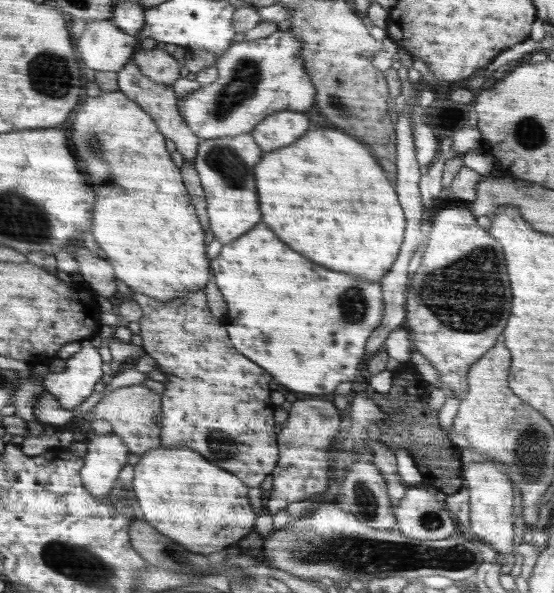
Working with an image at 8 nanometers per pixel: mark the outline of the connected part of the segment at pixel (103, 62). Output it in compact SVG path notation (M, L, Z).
M87 21L83 35L78 38L78 52L88 70L117 72L127 65L135 50L135 37L111 21Z

